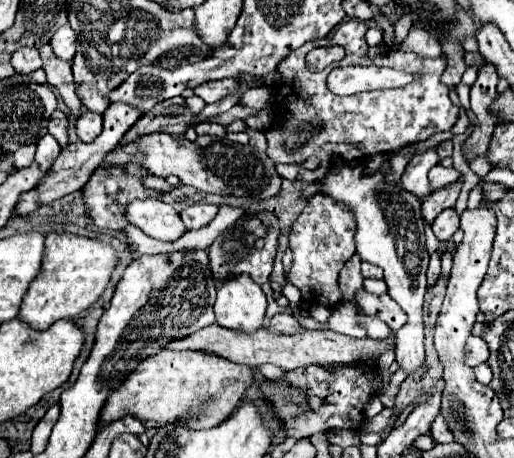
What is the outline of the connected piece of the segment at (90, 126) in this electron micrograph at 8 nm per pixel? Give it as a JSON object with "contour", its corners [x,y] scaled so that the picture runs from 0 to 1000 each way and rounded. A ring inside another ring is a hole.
{"contour":[[[163,245],[148,262],[148,288],[160,310],[179,310],[198,288],[198,253],[187,245]]]}

